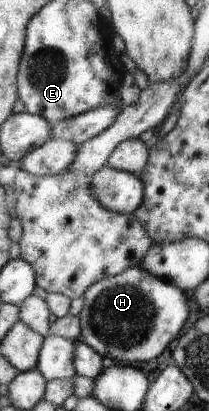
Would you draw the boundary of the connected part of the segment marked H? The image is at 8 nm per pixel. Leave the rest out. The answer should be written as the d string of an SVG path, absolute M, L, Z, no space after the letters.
M133 266L113 277L95 282L84 294L81 312L82 340L100 357L132 362L148 362L164 352L164 348L180 332L188 316L186 300L176 284Z

